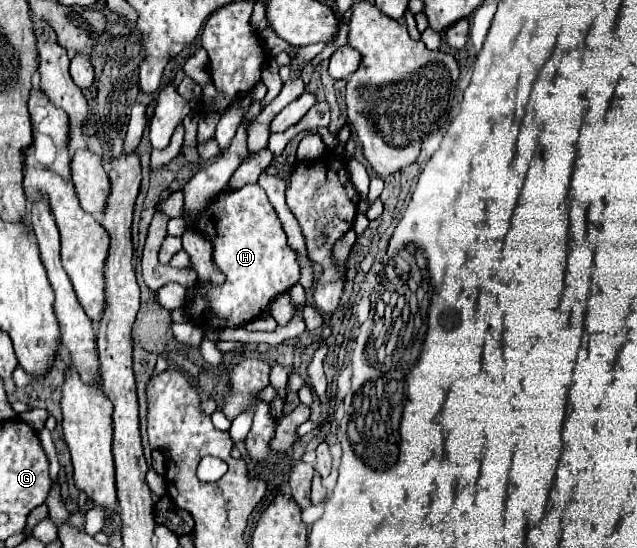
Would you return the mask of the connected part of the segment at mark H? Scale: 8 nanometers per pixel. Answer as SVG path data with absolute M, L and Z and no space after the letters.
M253 183L241 189L227 189L215 195L203 213L199 213L191 227L201 231L213 245L213 263L225 273L223 285L209 285L197 281L185 313L201 329L241 327L255 317L269 311L273 299L299 283L299 263L295 251L287 245L287 235L281 221L271 207L265 191Z

